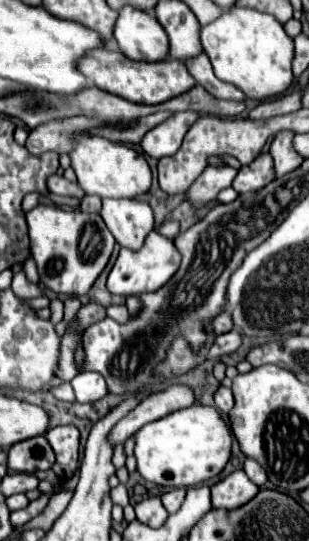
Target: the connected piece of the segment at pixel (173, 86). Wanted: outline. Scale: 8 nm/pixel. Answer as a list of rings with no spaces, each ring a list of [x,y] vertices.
[[[100,47],[98,51],[92,51],[82,59],[82,73],[98,87],[116,93],[118,97],[130,99],[132,103],[142,103],[142,105],[158,105],[162,101],[168,101],[172,97],[178,97],[186,91],[190,91],[196,85],[196,79],[190,77],[186,71],[184,63],[178,63],[176,59],[164,59],[156,63],[146,63],[146,61],[132,61],[120,51],[110,51]]]

